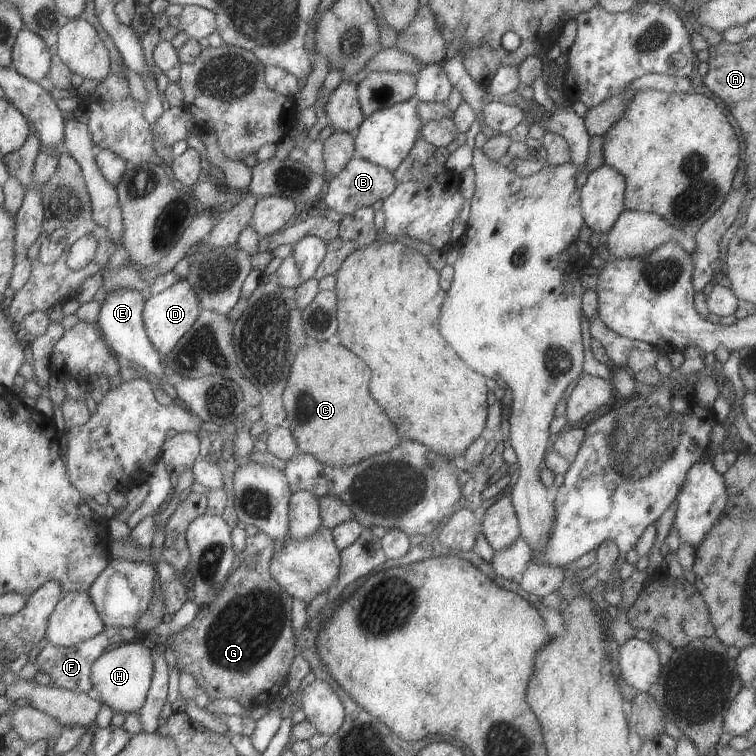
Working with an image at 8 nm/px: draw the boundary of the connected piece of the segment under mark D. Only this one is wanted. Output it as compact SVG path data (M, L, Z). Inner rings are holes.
M182 279L172 288L153 294L146 304L146 326L149 330L150 338L153 339L154 346L167 357L178 345L182 338L186 336L197 325L198 319L204 312L202 300L196 294L196 288L190 284L190 279Z

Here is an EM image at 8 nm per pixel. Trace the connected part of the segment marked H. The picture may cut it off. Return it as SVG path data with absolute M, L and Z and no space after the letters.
M131 642L110 650L96 660L92 678L95 688L102 694L102 702L114 713L140 713L146 706L150 691L153 689L154 674L156 674L154 649L146 644Z

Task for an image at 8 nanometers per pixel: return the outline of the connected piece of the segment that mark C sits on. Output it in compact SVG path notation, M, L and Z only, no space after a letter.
M311 341L296 360L292 380L285 392L285 405L289 412L290 428L298 438L304 453L318 456L328 466L349 467L372 456L392 452L402 442L403 435L386 410L378 404L372 390L372 370L366 360L356 356L346 346L332 342Z

